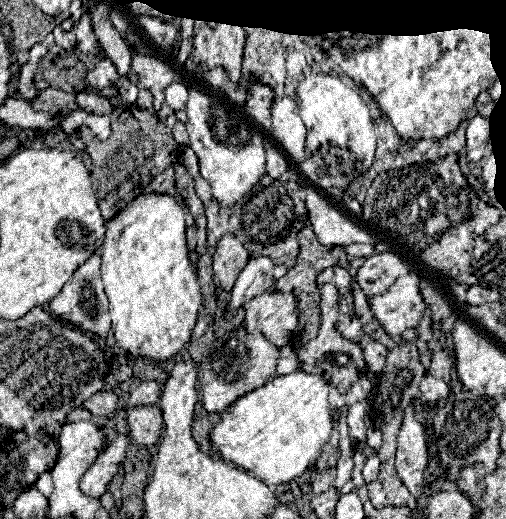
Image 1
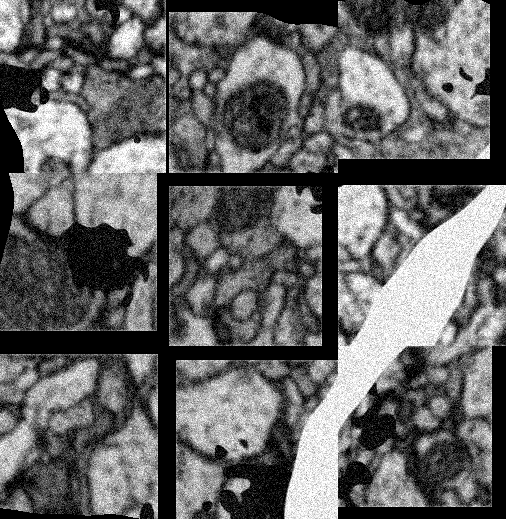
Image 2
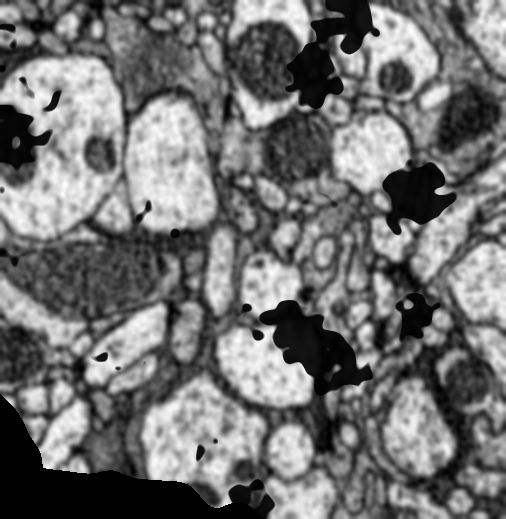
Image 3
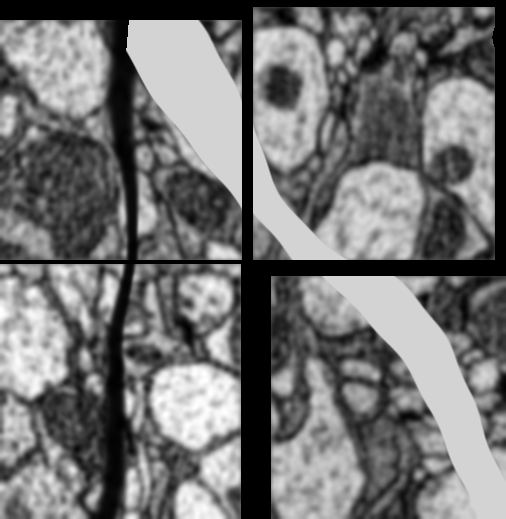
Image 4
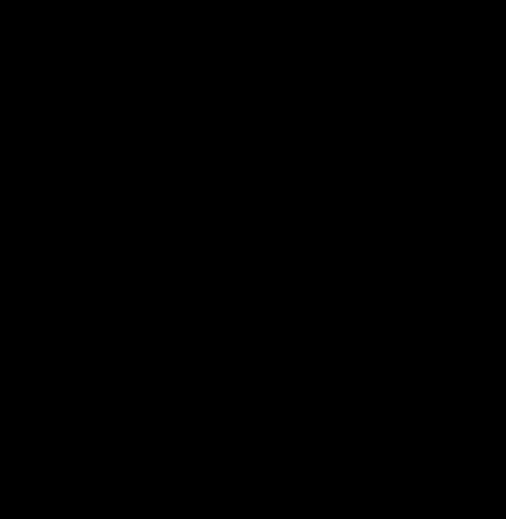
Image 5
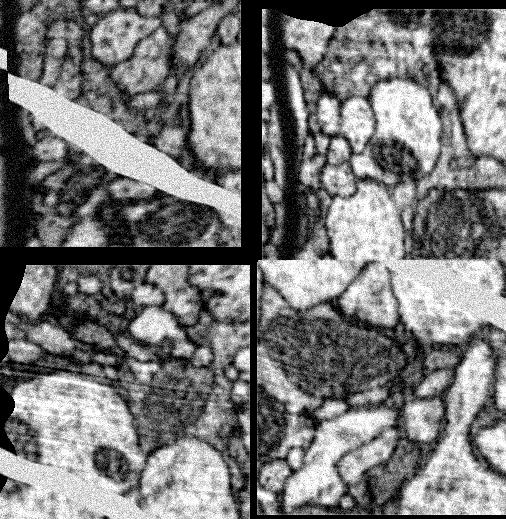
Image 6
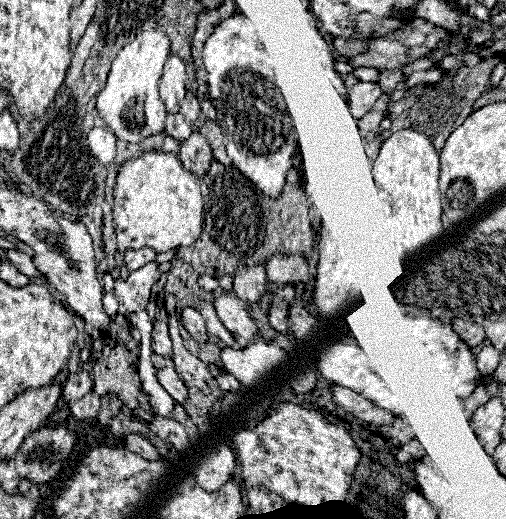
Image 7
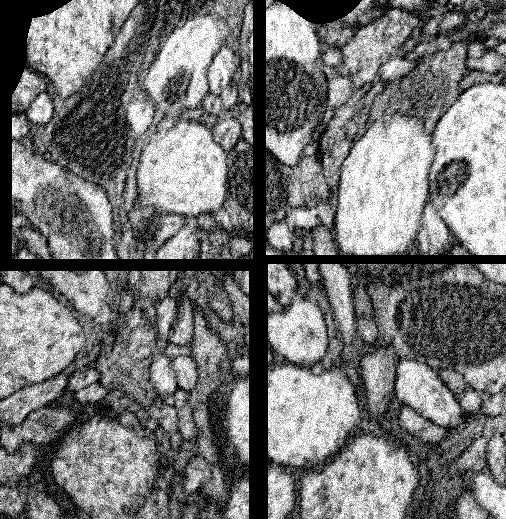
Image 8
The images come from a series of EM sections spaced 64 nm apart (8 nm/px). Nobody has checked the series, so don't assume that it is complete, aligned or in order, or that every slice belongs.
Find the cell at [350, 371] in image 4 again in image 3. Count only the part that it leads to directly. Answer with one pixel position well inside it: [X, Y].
[194, 284]

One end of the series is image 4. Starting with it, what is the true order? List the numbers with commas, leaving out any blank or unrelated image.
4, 1, 6, 2, 3, 7, 8

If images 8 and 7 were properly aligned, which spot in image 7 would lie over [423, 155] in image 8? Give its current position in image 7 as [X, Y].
[434, 168]

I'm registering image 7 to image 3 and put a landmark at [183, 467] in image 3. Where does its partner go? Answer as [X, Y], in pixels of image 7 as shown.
[310, 482]

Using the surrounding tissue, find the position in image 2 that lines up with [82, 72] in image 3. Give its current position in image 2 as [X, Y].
[52, 113]

